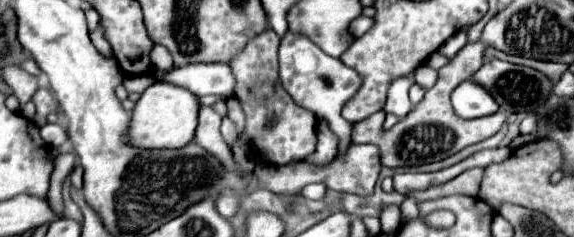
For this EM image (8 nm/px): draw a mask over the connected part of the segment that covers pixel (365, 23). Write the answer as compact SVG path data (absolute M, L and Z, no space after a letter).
M359 16L357 20L353 20L351 22L351 28L349 28L349 32L355 36L355 38L359 38L359 36L363 36L369 28L373 26L373 18L367 18L367 16Z

